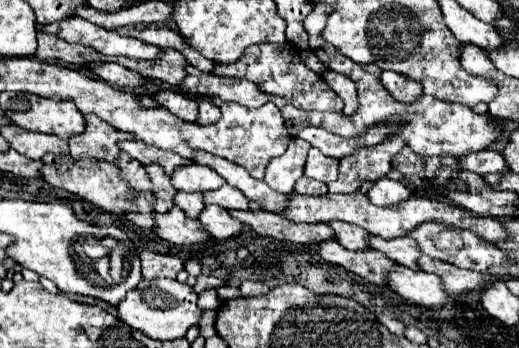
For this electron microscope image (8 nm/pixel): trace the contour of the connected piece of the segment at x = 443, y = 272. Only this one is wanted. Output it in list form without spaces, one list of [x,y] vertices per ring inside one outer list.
[[[420,255],[420,267],[426,273],[436,273],[440,279],[444,279],[444,287],[448,287],[450,295],[460,295],[466,291],[482,291],[488,285],[486,273],[480,271],[470,271],[456,267],[452,263],[432,259],[428,255]]]

